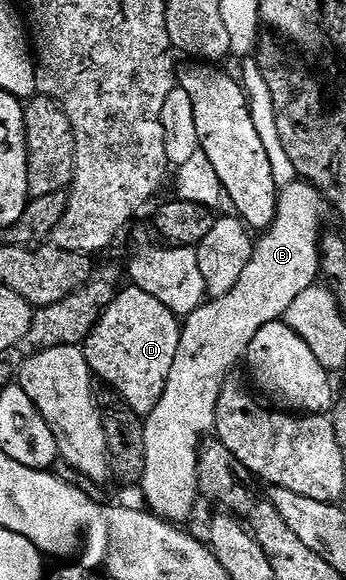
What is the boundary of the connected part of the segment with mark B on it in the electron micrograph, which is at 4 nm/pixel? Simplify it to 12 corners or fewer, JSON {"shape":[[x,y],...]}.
{"shape":[[280,188],[231,293],[184,316],[139,490],[181,525],[229,370],[318,282],[323,196]]}

